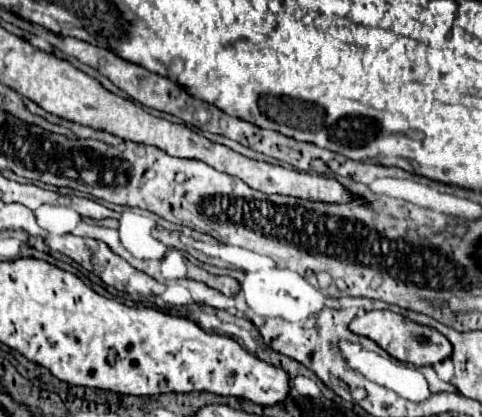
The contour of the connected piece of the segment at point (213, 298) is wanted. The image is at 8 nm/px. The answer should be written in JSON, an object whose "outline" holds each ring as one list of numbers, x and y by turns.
{"outline":[[189,280,189,290,193,294,193,300,199,302,199,304,209,304,209,306,215,306,215,308,221,308,221,310,239,306,237,298,227,298,227,296,215,292,213,288,209,288,209,286,201,284,201,282,191,282]]}

